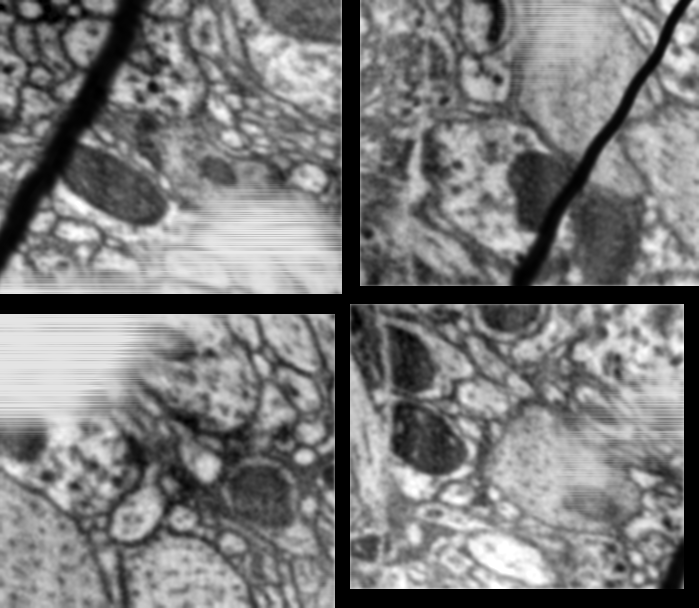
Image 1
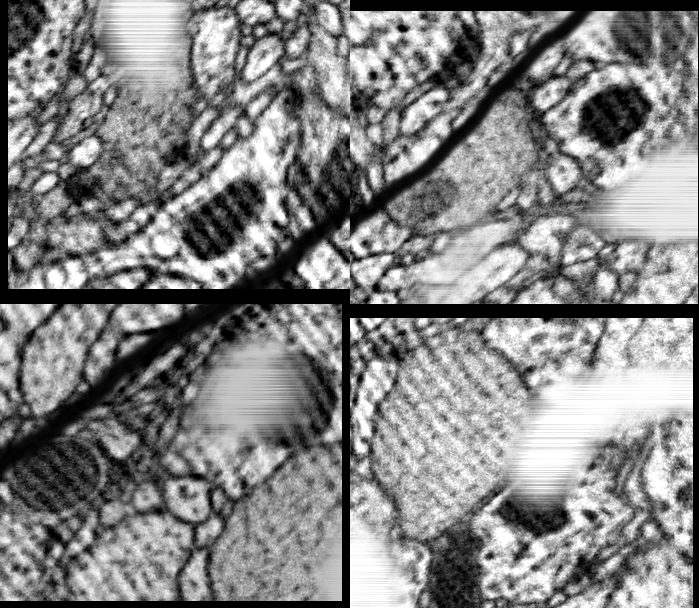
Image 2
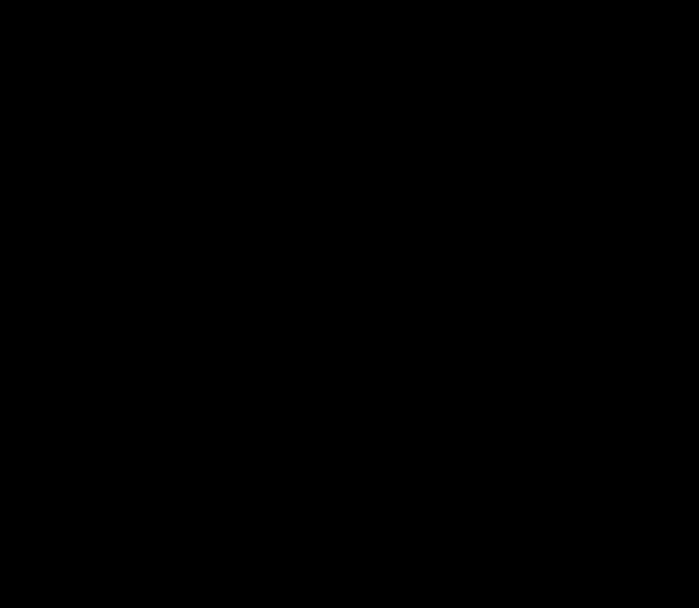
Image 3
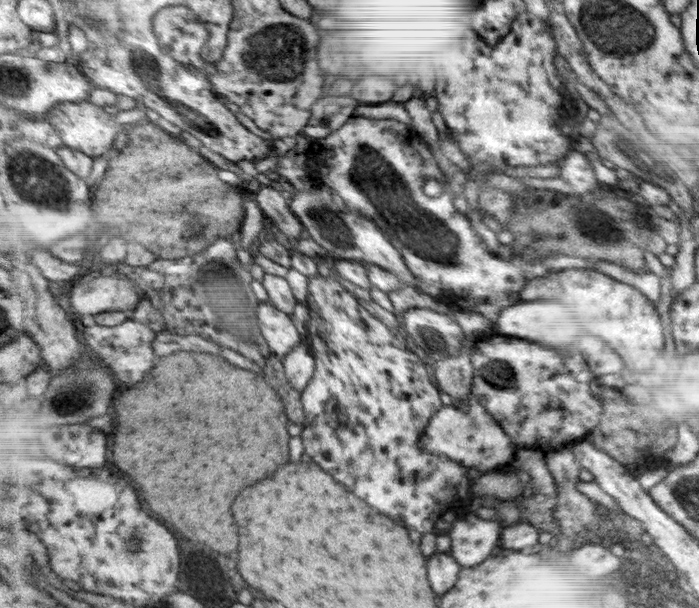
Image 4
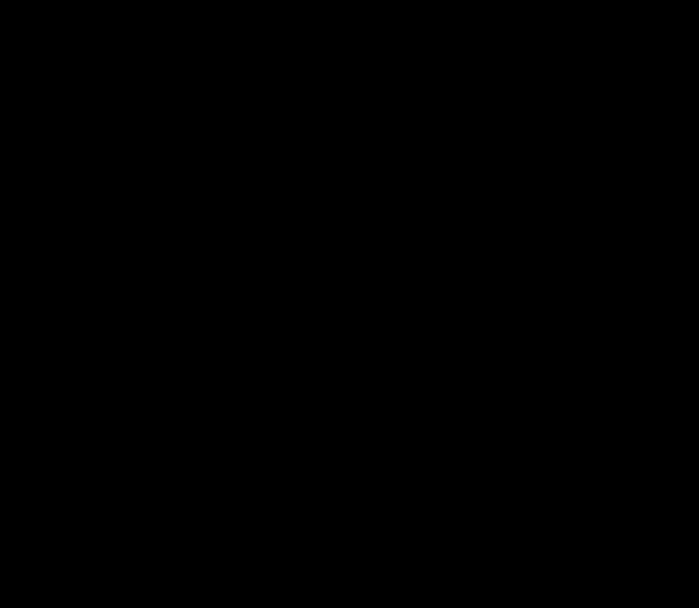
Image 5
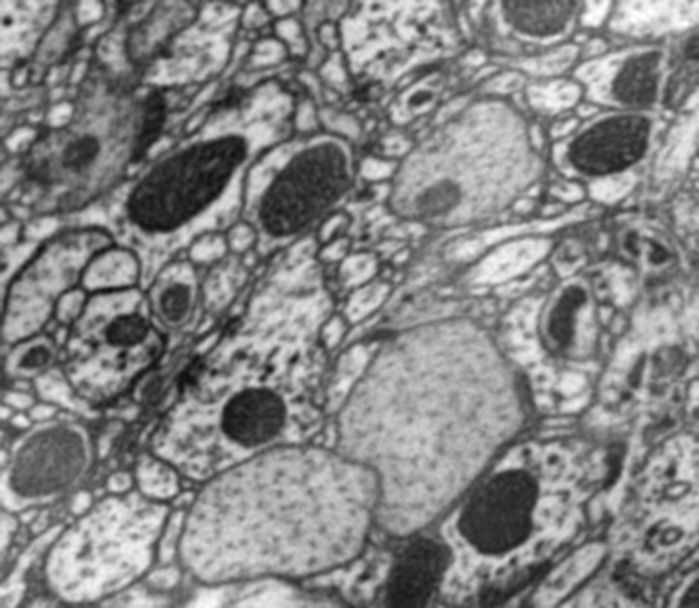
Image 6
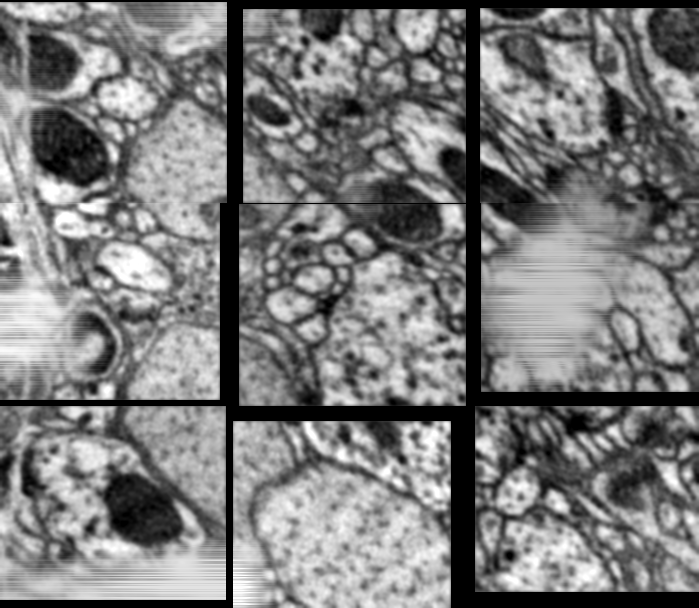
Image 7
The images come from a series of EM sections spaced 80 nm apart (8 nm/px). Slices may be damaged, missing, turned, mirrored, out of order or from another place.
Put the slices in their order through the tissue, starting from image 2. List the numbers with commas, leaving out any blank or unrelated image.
2, 6, 1, 7, 4

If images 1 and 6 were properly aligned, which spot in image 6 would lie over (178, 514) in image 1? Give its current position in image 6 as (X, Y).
(123, 478)

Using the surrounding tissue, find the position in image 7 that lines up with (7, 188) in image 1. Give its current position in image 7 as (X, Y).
(349, 188)

